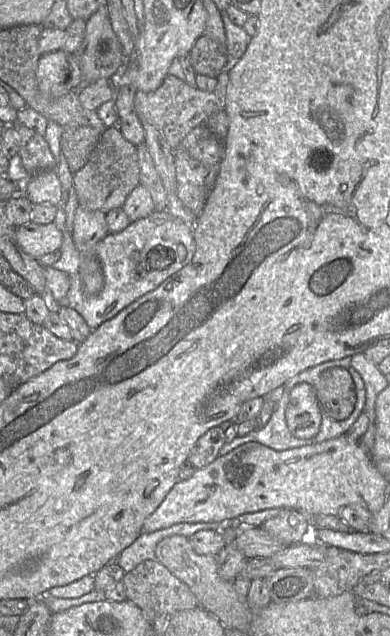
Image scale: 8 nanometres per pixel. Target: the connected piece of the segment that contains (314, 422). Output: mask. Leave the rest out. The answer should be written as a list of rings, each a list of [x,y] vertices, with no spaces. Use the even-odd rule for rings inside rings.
[[[295,385],[289,396],[285,418],[290,433],[299,439],[314,438],[321,426],[322,410],[312,385]]]

